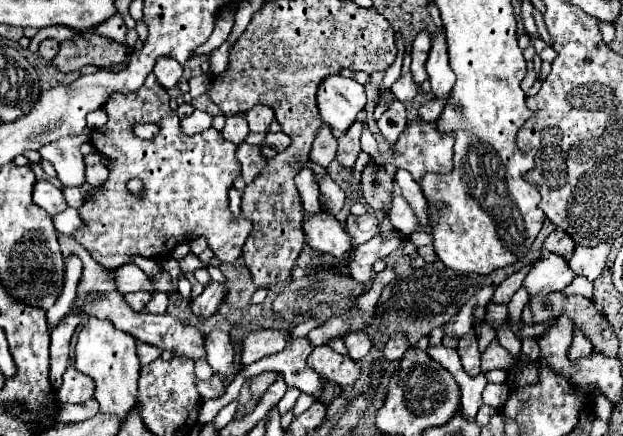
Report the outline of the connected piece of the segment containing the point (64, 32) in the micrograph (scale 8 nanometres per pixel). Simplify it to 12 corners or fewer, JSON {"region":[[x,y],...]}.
{"region":[[68,26],[42,28],[32,40],[30,50],[36,52],[38,44],[46,38],[64,42],[78,32]]}

